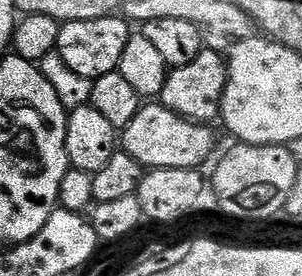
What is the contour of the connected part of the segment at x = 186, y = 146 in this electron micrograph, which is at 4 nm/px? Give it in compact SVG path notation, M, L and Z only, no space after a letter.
M158 103L140 104L137 115L121 130L121 149L128 153L144 170L164 169L165 167L181 167L182 169L199 169L207 160L212 160L211 152L215 149L215 137L212 130L205 125L181 119L173 111L169 111Z

